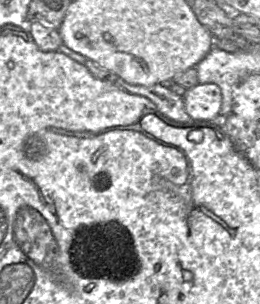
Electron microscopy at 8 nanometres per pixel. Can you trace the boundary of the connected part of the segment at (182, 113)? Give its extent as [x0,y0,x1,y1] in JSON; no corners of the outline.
[114,79,195,122]

